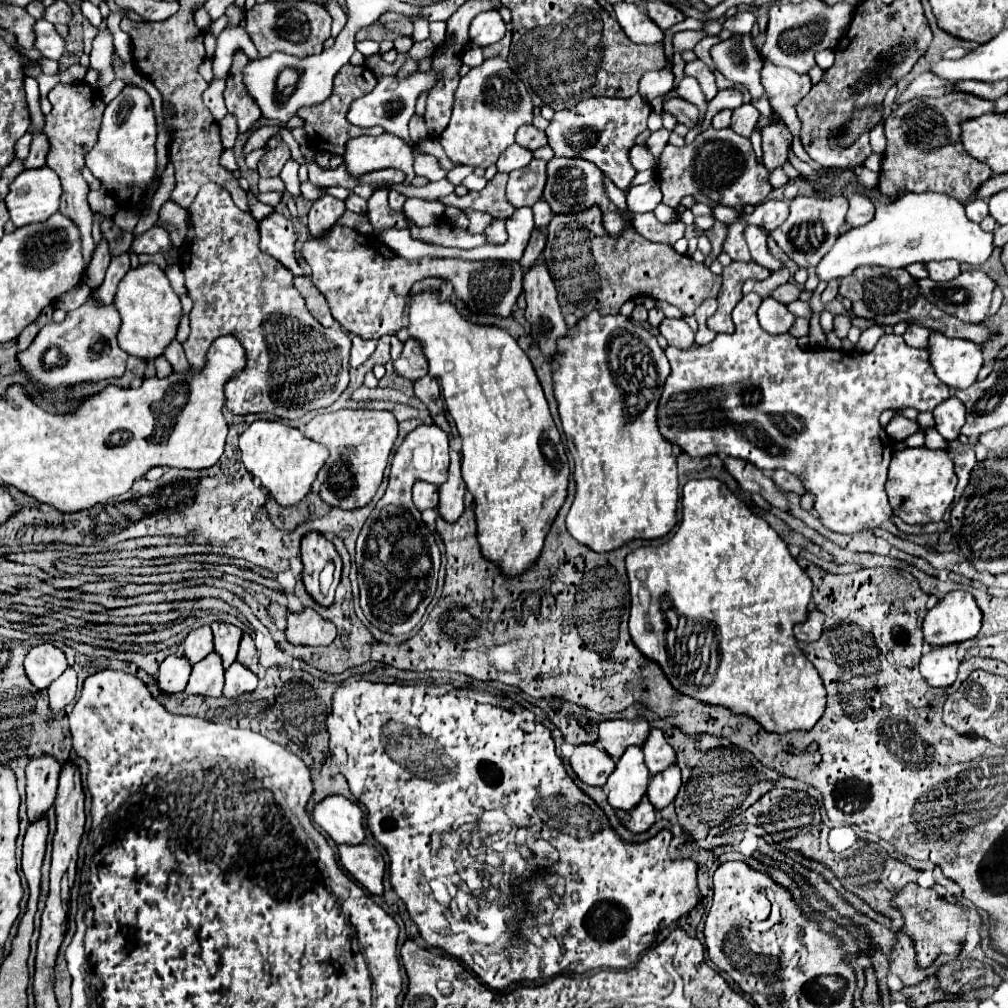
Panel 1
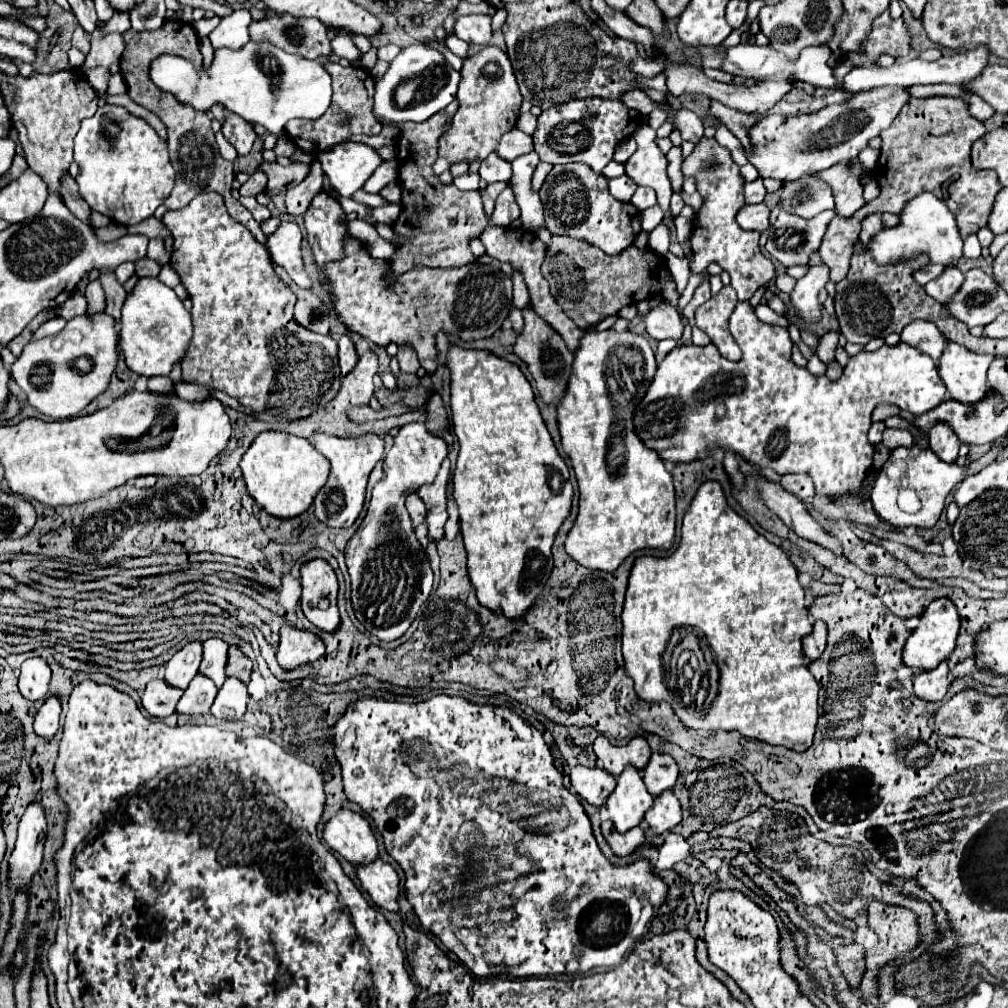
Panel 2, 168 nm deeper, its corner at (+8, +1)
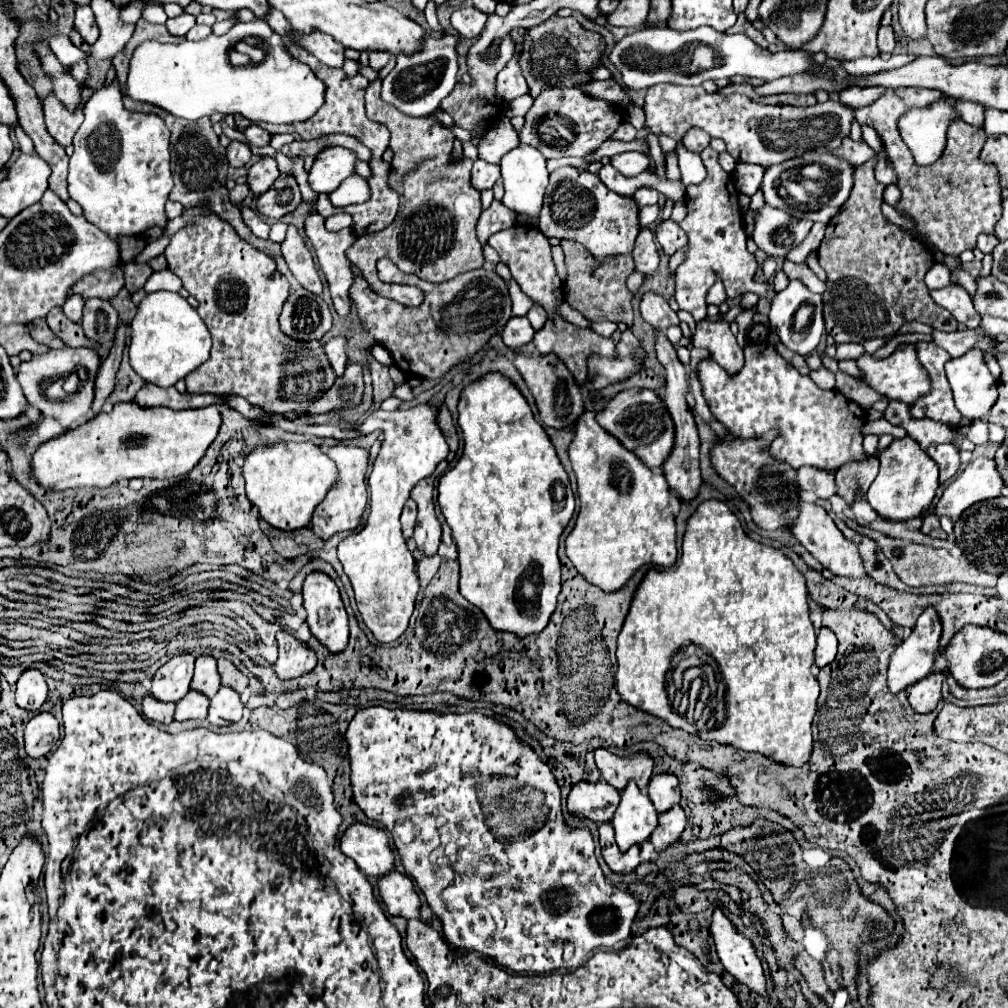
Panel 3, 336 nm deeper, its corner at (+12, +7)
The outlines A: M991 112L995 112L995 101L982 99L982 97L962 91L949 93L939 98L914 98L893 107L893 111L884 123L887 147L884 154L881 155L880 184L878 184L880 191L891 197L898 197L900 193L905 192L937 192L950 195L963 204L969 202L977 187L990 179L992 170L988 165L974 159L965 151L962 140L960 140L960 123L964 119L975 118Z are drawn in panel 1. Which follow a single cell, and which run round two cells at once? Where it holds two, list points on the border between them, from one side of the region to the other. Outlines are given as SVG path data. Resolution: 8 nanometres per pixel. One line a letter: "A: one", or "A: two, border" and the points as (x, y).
A: one

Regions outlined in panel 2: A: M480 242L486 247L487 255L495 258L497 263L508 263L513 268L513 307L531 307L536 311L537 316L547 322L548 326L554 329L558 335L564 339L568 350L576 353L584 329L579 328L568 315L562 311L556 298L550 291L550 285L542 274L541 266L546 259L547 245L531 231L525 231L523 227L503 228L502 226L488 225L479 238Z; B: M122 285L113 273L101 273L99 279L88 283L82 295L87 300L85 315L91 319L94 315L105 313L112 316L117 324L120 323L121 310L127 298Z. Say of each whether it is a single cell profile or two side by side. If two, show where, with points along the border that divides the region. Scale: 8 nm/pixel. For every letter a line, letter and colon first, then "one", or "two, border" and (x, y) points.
A: two, border (513, 271), (516, 270), (522, 276), (529, 294), (531, 306)
B: two, border (99, 279), (105, 294), (105, 312)

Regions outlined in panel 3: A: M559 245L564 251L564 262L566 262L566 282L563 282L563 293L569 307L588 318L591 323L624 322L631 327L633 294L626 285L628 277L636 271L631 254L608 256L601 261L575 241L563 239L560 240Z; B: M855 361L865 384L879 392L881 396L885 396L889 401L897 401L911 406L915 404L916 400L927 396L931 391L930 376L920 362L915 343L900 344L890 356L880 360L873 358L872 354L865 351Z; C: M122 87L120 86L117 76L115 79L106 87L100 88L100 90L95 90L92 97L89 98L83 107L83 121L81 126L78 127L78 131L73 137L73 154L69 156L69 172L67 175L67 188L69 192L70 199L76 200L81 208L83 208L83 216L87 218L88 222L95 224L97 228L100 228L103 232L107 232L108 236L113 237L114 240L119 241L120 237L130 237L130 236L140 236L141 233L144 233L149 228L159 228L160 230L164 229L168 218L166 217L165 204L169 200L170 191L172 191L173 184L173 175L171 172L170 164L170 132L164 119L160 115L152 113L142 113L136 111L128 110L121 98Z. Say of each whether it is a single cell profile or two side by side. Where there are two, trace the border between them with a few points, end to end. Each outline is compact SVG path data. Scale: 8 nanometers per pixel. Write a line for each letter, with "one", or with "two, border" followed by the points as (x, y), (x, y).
A: one
B: one
C: one

